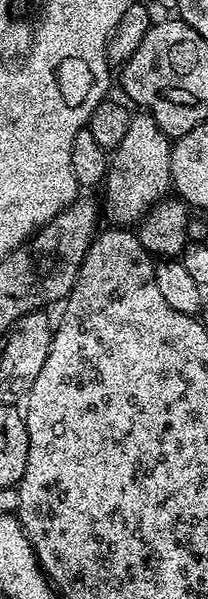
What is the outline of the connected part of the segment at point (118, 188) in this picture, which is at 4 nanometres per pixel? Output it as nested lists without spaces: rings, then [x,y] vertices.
[[[147,113],[132,115],[126,134],[122,137],[122,145],[118,145],[116,150],[111,152],[108,174],[105,175],[102,184],[103,210],[112,211],[117,224],[139,224],[140,220],[172,191],[170,173],[172,144],[173,140],[169,139],[166,133],[162,133],[162,129],[158,129],[158,121],[154,121],[152,115]]]

